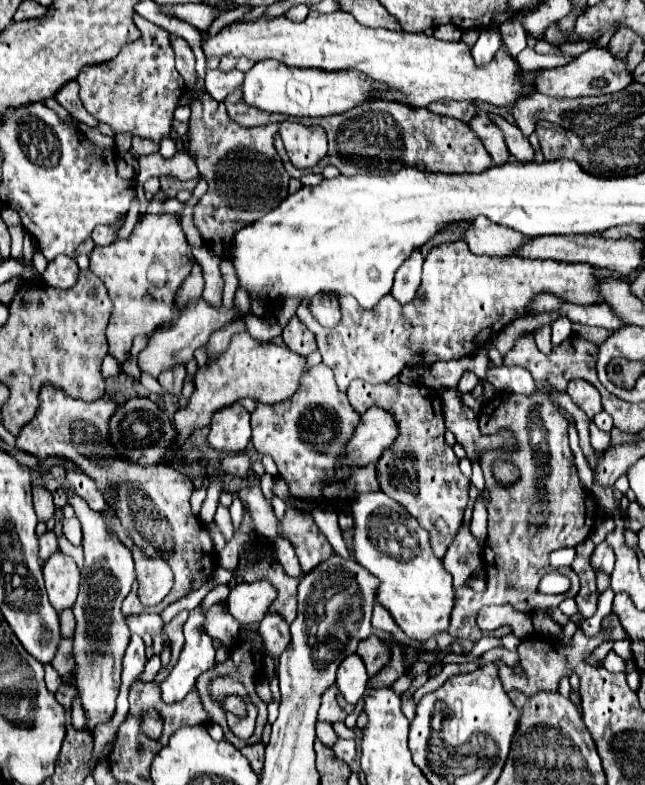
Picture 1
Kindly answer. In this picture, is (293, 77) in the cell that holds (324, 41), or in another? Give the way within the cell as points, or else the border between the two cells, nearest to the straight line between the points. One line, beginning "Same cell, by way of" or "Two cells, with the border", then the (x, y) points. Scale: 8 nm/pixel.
Two cells, with the border (253, 63), (260, 60), (274, 59), (293, 67), (317, 68), (328, 72), (349, 69), (361, 72), (361, 75), (367, 76)

